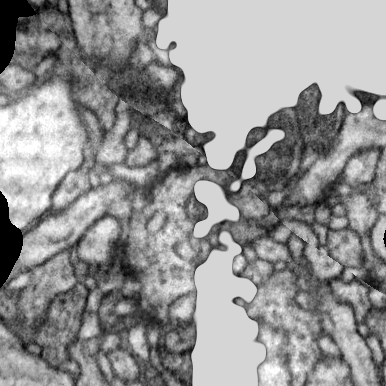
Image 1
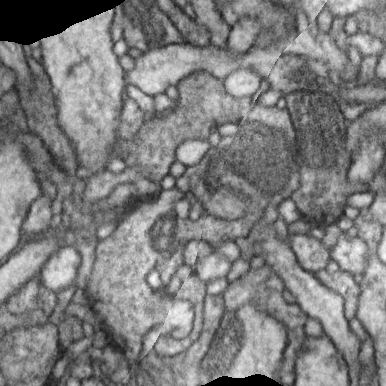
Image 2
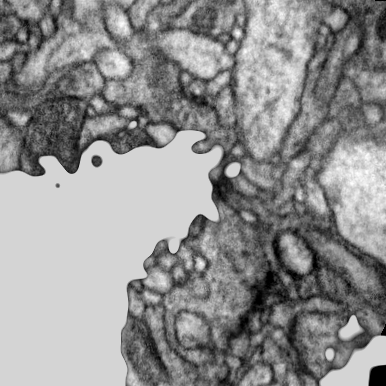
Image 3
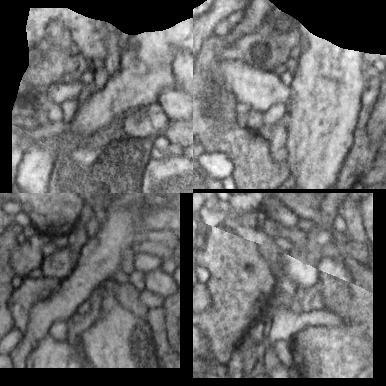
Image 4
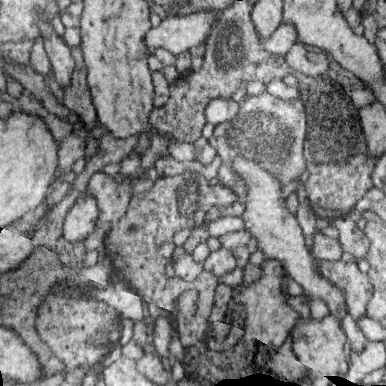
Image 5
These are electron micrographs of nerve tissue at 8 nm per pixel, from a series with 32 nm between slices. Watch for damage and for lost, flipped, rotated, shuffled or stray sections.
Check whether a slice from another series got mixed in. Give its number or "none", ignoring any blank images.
none

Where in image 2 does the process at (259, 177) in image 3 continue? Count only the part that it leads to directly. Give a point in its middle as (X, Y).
(99, 187)

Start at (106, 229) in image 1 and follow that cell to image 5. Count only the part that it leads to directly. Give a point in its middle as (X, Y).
(79, 223)

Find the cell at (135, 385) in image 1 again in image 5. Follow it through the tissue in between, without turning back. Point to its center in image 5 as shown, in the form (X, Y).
(121, 377)

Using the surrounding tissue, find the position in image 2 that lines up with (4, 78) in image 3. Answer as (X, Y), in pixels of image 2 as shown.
(368, 71)

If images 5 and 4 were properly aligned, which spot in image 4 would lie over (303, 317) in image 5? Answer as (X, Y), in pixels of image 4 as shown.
(75, 336)

